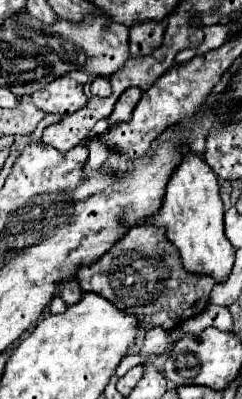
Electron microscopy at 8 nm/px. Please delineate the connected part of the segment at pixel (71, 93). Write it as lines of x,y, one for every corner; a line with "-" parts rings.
62,76
50,82
44,90
32,94
32,102
44,112
54,112
64,116
84,108
88,98
84,94
82,84
78,84
70,76

